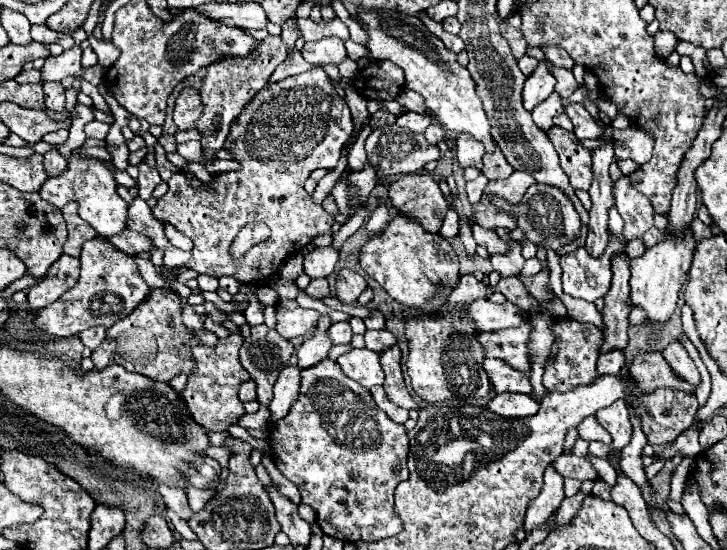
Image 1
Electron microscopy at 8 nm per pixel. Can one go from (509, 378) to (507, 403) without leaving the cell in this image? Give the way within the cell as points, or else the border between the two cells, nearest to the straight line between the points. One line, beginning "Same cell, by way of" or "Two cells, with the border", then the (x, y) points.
Two cells, with the border (497, 395), (503, 394), (504, 392), (531, 395)

